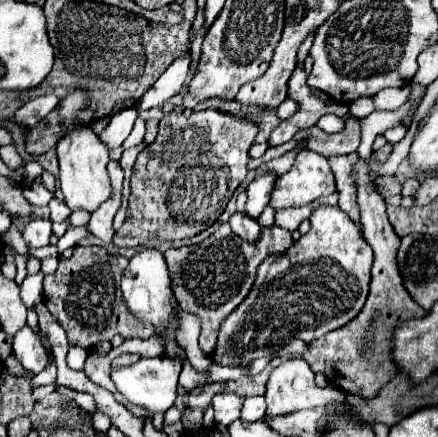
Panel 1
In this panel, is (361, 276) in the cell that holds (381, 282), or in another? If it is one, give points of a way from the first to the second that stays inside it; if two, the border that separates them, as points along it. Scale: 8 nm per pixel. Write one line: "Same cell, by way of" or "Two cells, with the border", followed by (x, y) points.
Two cells, with the border (315, 341), (329, 332), (346, 326), (365, 307), (368, 295), (370, 294), (371, 270), (374, 258), (371, 247), (363, 238), (360, 225)

